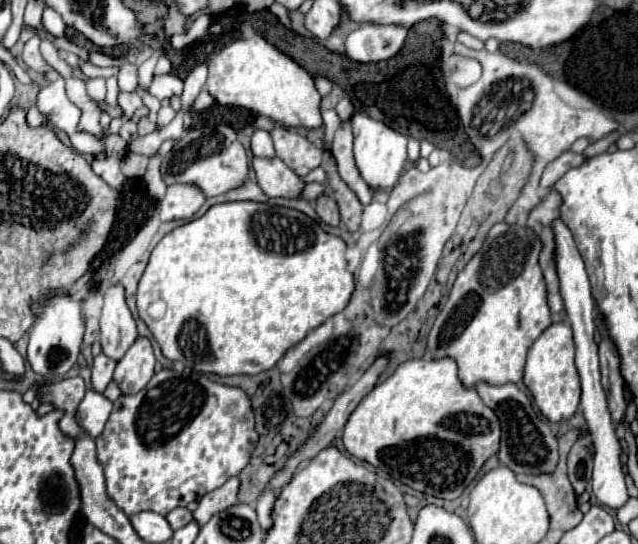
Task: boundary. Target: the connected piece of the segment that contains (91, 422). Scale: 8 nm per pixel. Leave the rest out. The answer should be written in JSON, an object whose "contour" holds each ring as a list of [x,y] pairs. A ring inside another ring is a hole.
{"contour":[[[92,389],[86,391],[84,399],[80,401],[80,405],[78,405],[78,409],[76,409],[76,421],[78,421],[78,425],[80,425],[92,439],[96,439],[96,437],[102,433],[102,429],[104,429],[108,417],[110,417],[112,405],[114,405],[114,403],[108,401],[102,393],[92,391]]]}

